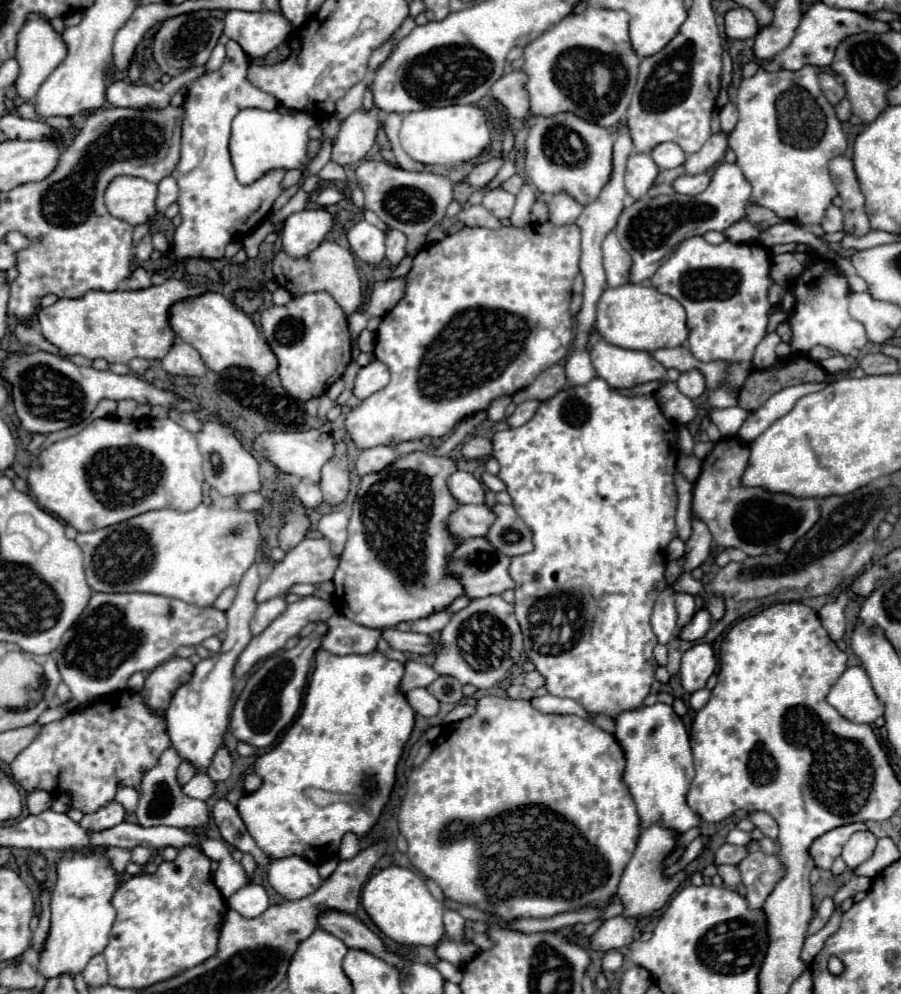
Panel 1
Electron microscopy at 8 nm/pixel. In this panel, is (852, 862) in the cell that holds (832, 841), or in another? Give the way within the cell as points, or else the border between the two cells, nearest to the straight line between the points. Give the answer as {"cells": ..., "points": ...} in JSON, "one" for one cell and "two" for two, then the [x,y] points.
{"cells":"two","points":[[840,857],[840,855],[842,854],[843,846],[847,843],[847,840],[855,832],[868,831]]}

